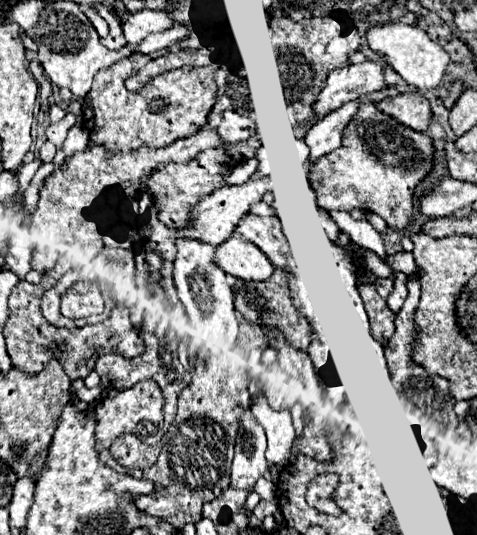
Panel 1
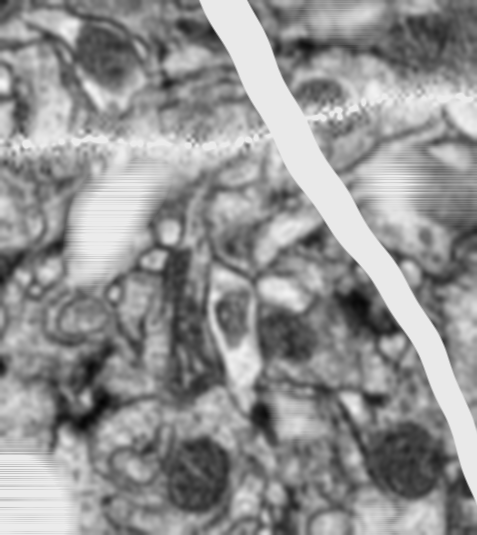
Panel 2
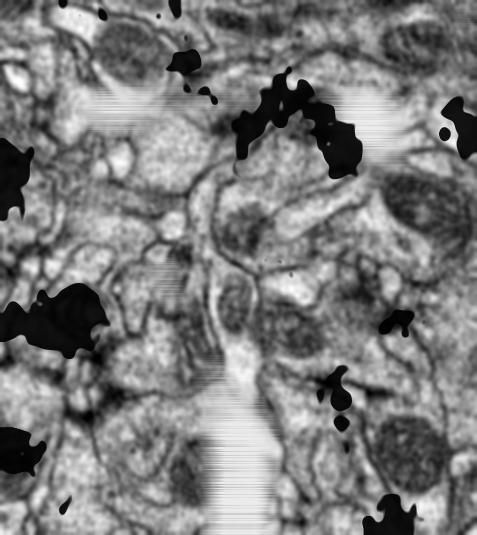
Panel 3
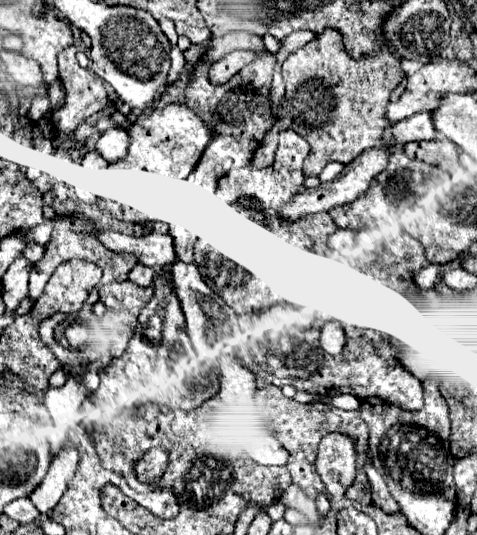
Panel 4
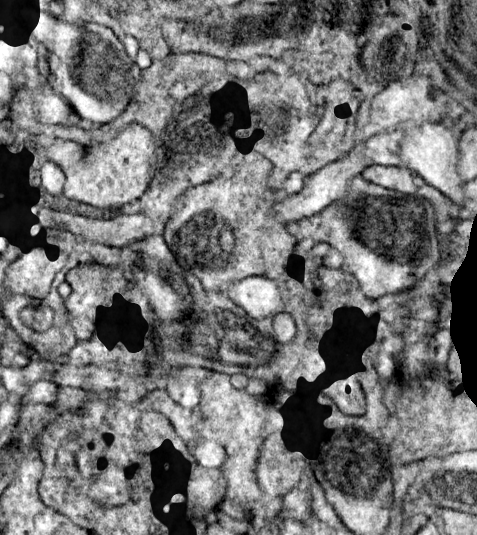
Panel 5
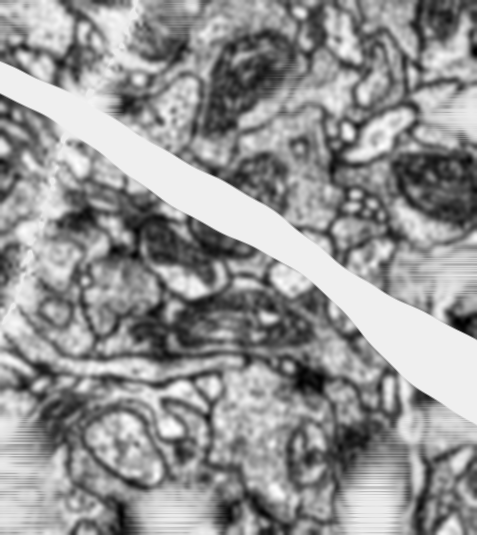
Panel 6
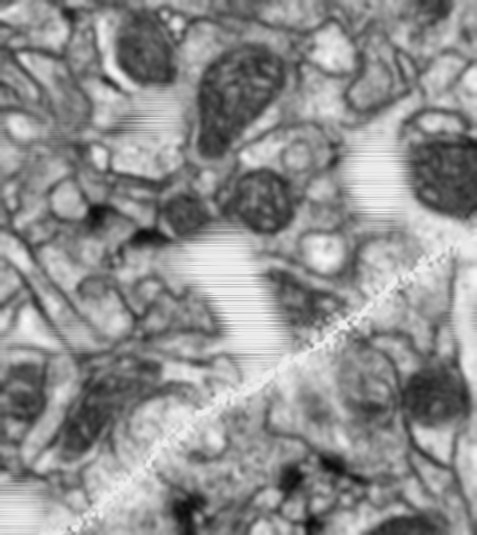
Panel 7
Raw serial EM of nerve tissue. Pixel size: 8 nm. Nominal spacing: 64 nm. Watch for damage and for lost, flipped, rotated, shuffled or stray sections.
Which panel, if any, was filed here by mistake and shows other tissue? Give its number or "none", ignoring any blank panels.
none

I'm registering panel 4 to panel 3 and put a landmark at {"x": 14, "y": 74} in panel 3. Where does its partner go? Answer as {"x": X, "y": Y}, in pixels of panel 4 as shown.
{"x": 12, "y": 62}

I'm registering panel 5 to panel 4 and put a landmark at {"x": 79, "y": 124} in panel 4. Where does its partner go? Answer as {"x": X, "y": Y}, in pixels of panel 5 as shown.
{"x": 38, "y": 134}

